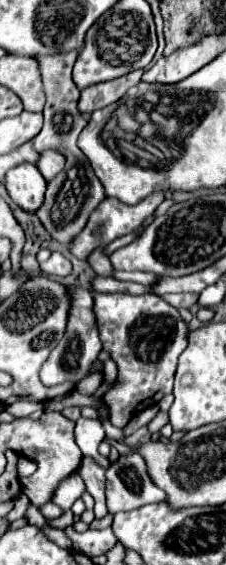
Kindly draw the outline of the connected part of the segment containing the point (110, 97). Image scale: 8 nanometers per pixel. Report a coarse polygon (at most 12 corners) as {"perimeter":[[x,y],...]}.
{"perimeter":[[131,71],[81,91],[79,111],[93,113],[121,99],[141,81]]}

